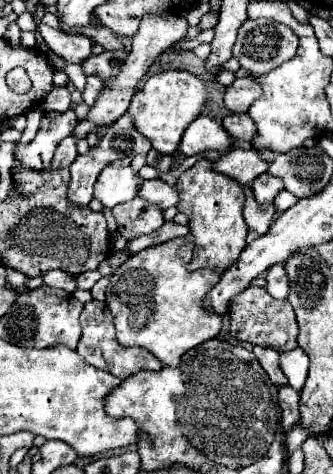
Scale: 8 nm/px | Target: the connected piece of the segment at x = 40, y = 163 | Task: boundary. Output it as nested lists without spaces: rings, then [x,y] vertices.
[[[68,109],[64,113],[56,113],[56,111],[44,113],[34,141],[28,145],[16,143],[16,159],[26,169],[34,169],[34,171],[48,169],[58,143],[72,133],[76,121],[78,121],[78,117],[72,109]]]

